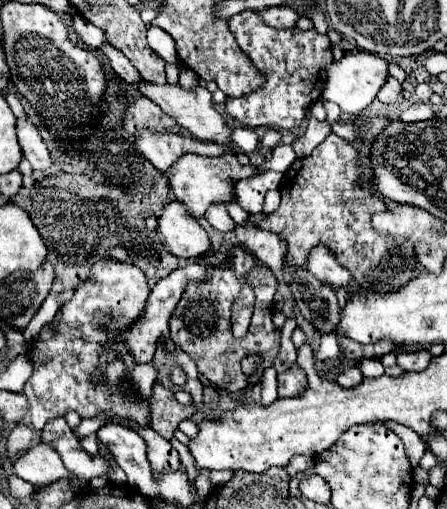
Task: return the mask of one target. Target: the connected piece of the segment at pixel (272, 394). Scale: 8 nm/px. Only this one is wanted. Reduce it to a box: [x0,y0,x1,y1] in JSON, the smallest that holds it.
[260,367,278,405]

